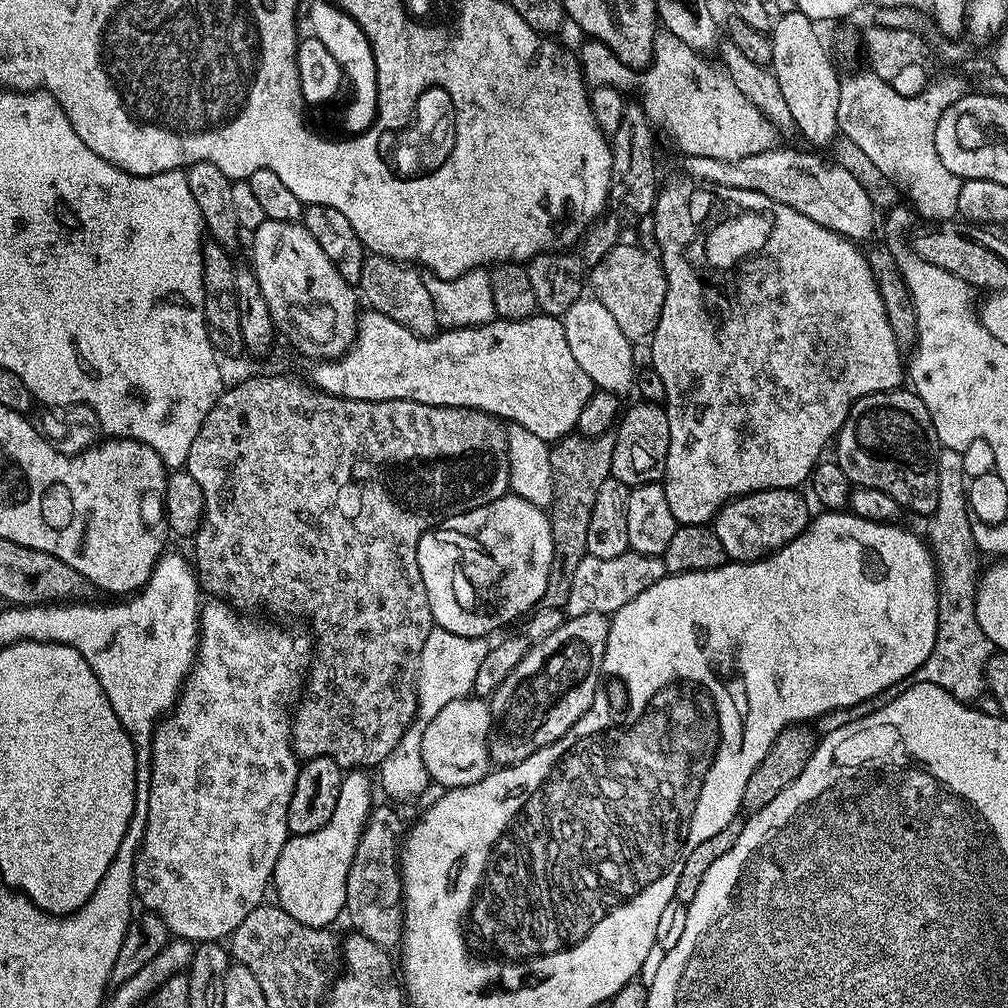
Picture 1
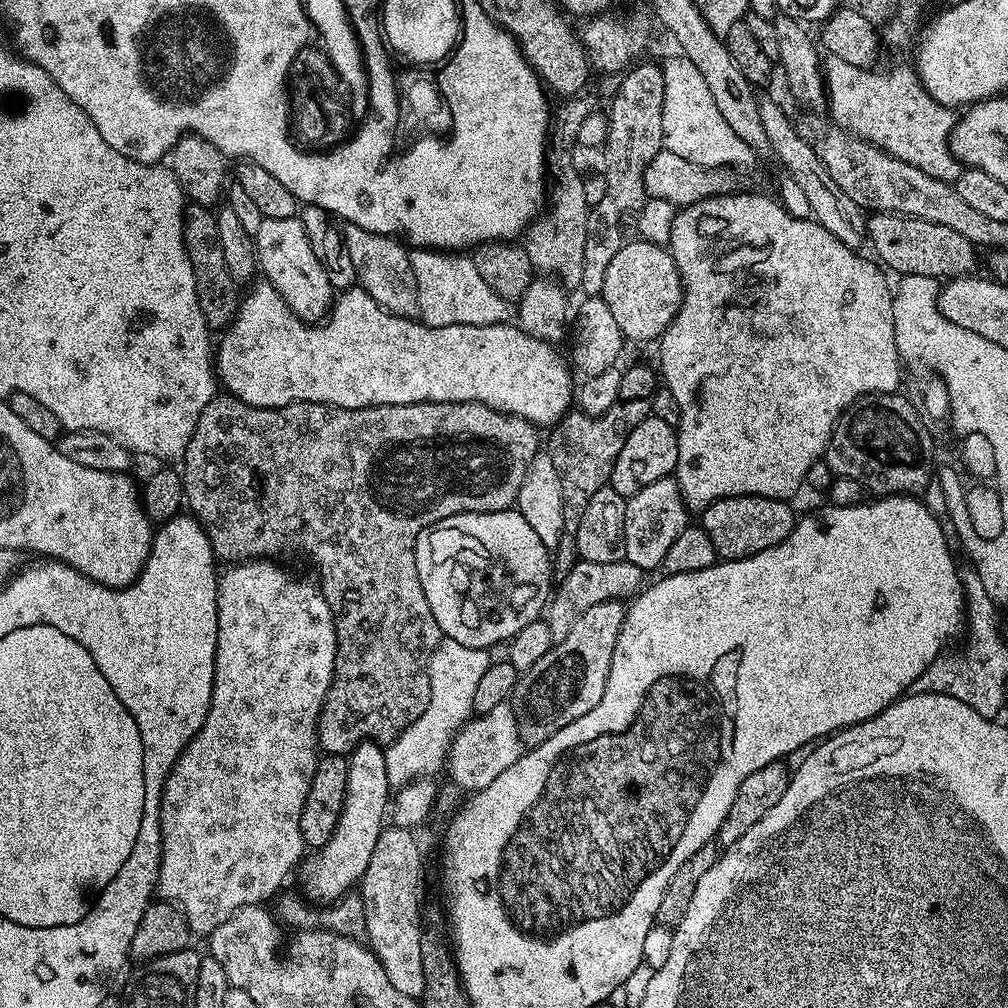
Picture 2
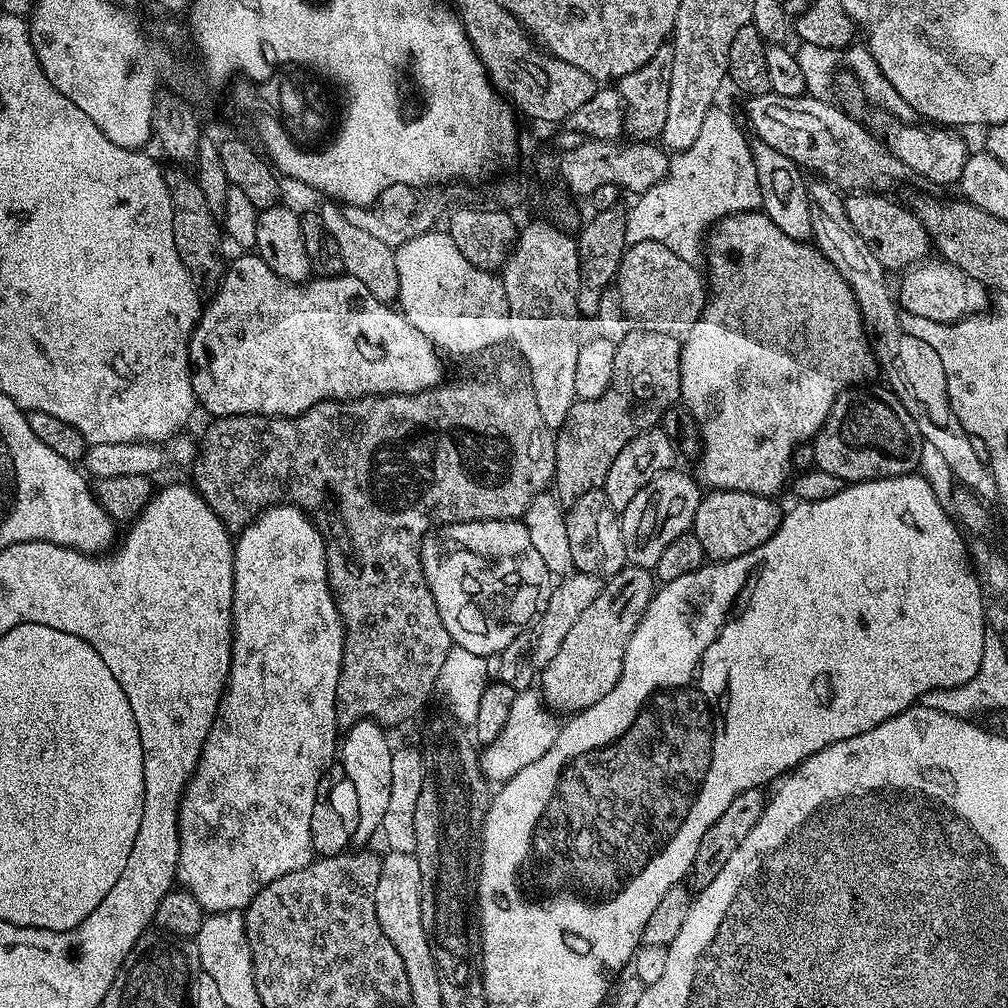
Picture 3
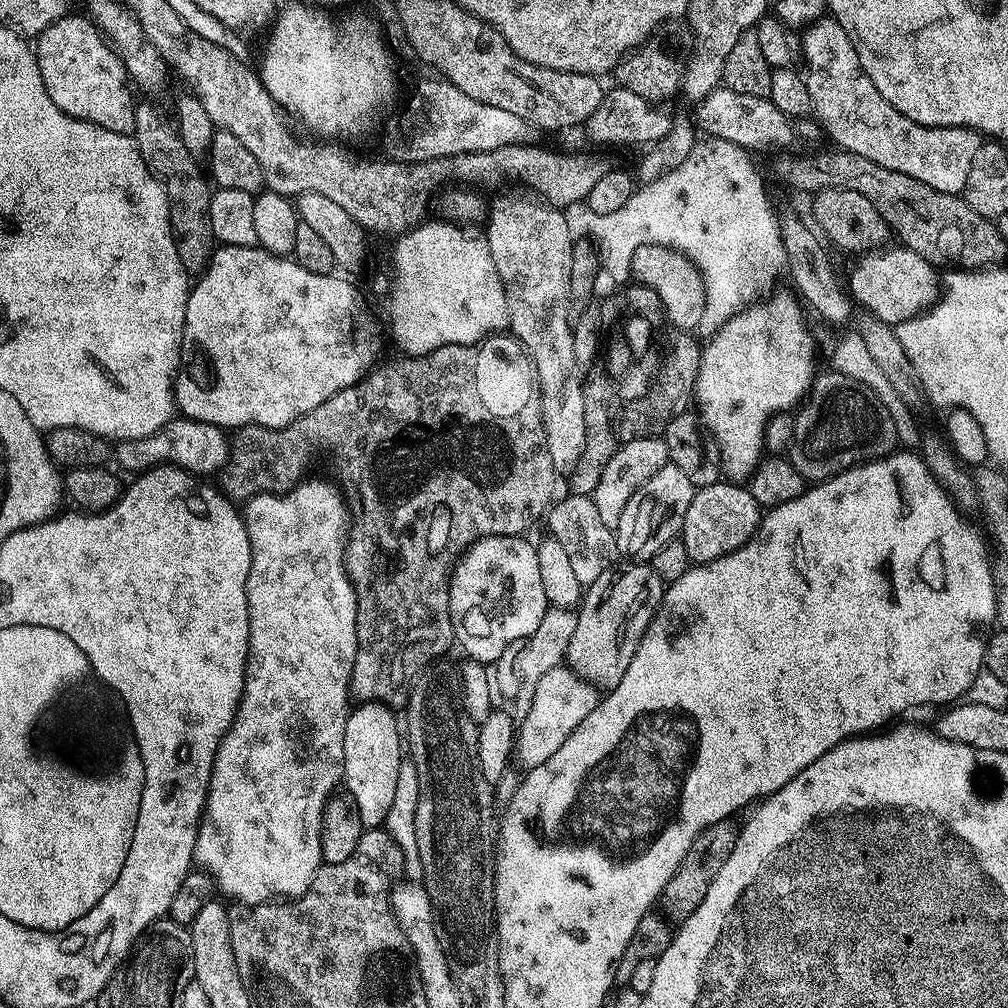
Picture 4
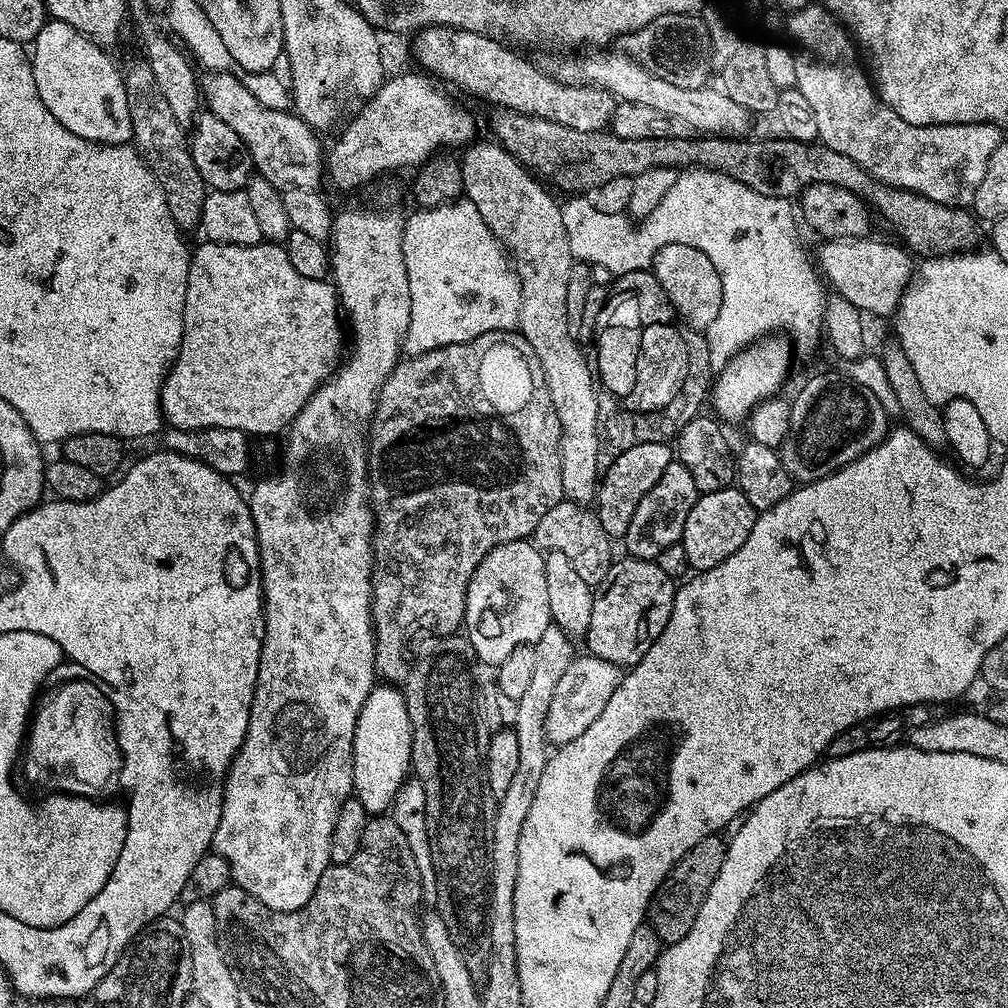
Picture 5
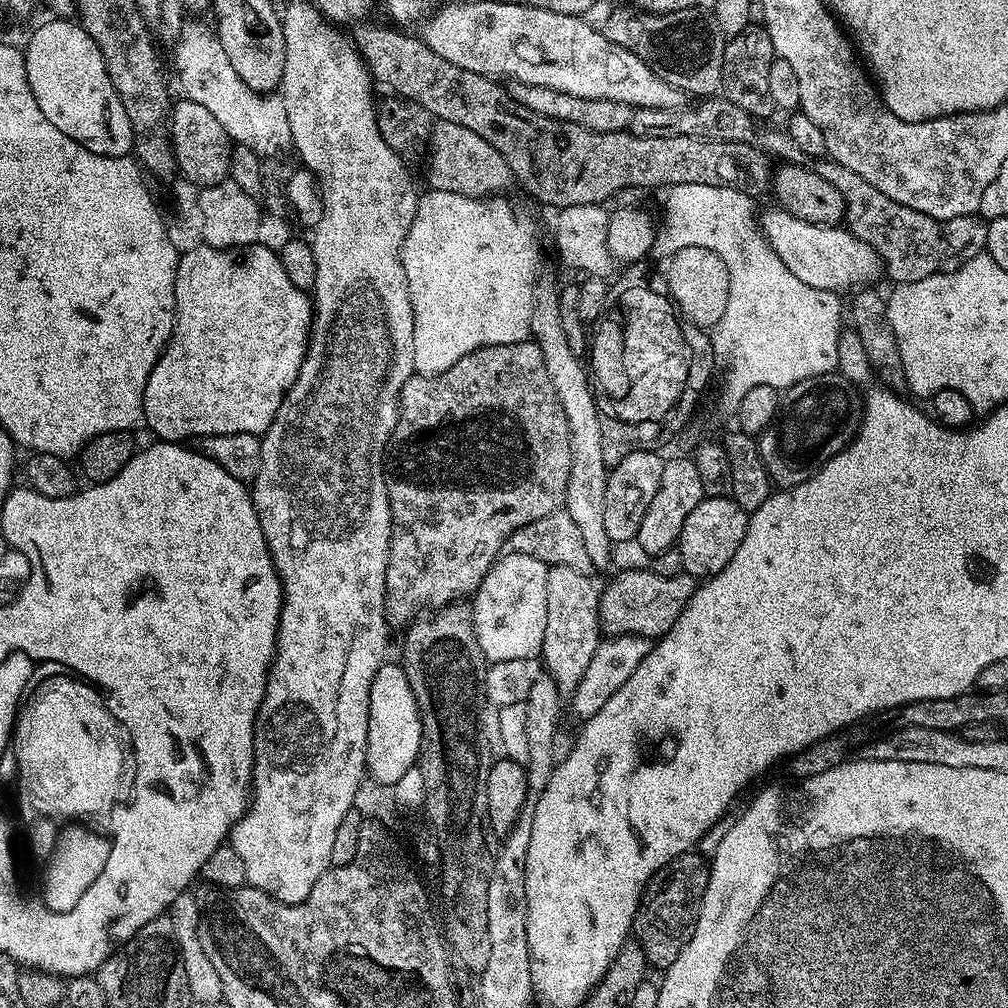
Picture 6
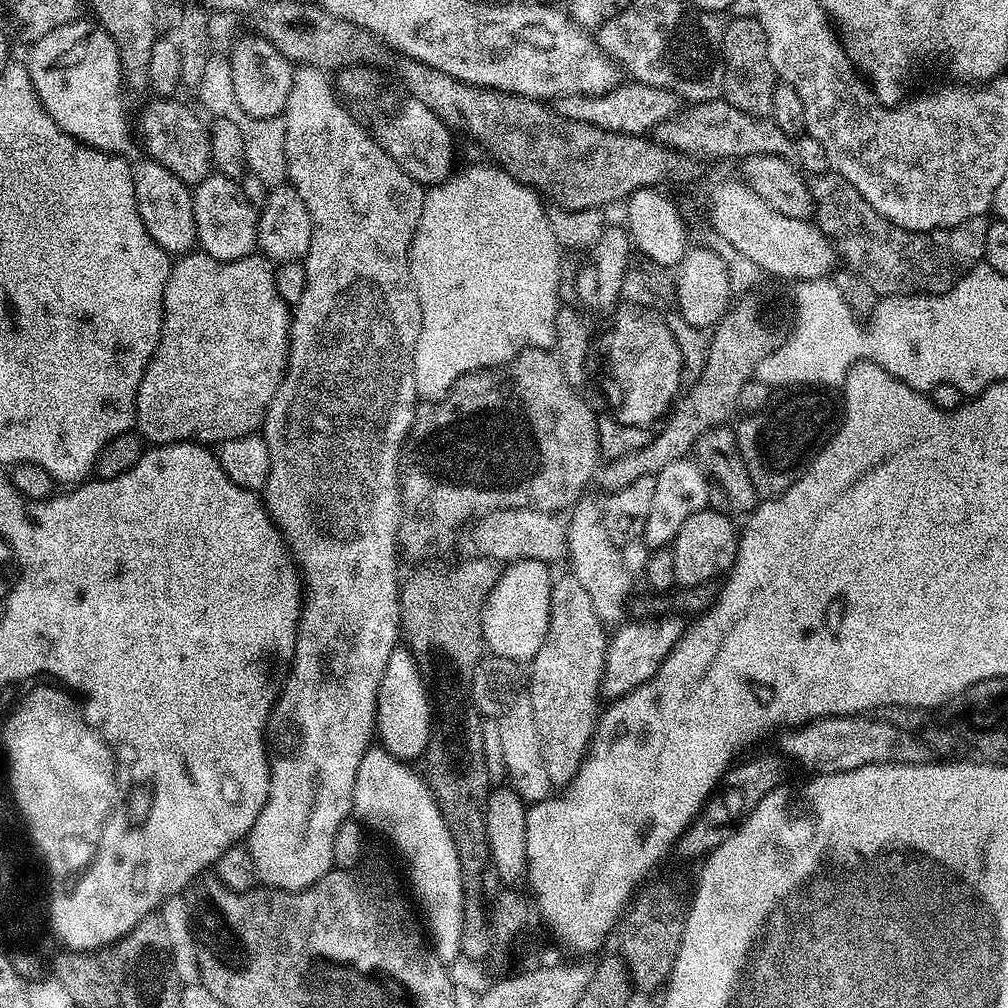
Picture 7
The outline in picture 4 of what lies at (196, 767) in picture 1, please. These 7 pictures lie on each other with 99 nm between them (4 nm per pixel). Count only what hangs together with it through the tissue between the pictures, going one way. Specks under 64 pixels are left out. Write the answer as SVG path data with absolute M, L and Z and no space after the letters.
M297 486L283 494L253 496L243 505L244 525L250 538L252 565L246 582L246 602L250 618L250 642L248 661L244 675L244 693L218 750L208 782L208 797L196 831L196 845L192 859L199 871L208 873L212 883L232 899L242 904L267 904L277 898L295 898L305 892L321 866L320 823L324 803L337 791L344 774L344 735L346 718L350 711L350 685L352 663L356 657L356 595L344 569L344 545L346 543L346 502L335 487L304 488Z

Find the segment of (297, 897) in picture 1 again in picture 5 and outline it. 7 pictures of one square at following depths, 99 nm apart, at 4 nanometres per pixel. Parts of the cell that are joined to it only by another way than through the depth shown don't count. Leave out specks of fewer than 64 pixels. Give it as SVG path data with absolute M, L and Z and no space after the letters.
M396 686L373 687L366 702L362 702L362 710L358 710L358 720L354 726L354 742L352 743L352 790L354 798L358 802L362 802L362 806L370 814L387 813L393 807L395 796L409 775L411 763L412 727L410 726L410 714L406 710L403 691Z

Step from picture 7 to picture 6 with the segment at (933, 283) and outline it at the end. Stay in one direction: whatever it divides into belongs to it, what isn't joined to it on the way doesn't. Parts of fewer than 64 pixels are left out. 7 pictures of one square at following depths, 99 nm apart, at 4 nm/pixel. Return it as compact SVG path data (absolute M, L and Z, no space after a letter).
M821 158L815 161L814 167L830 186L834 186L834 190L838 190L838 194L842 194L843 223L848 231L878 253L883 271L892 279L893 285L918 282L936 272L953 272L986 249L988 225L979 215L935 220L886 198L886 194L870 186L862 174L854 174L854 170L842 166L837 160Z

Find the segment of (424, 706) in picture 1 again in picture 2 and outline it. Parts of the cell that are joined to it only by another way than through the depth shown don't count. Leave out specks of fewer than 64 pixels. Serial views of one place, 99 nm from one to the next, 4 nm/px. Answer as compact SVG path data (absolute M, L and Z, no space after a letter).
M441 639L428 663L430 706L426 706L424 713L418 717L418 722L406 726L404 733L384 748L389 789L399 790L423 776L435 777L436 771L445 767L452 737L473 715L474 693L478 681L494 663L493 657L488 655L489 649L462 646L462 642Z

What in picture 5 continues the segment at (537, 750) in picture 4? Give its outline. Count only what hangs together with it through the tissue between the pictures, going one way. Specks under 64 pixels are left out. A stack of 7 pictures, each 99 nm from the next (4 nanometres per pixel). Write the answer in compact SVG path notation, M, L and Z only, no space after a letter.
M591 654L577 655L570 666L566 666L566 674L562 674L558 684L554 686L554 696L550 698L550 706L546 710L546 734L549 745L559 746L566 742L574 742L578 734L582 734L592 725L594 718L602 714L606 702L610 702L614 690L618 690L622 669L616 664L606 662Z

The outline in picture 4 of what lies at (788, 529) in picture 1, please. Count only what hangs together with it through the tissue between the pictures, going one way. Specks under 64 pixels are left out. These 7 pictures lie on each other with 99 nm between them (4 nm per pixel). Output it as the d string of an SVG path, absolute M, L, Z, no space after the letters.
M719 482L705 488L697 488L694 498L690 502L690 510L686 510L682 539L686 552L690 554L693 565L709 564L726 554L738 551L750 537L760 528L762 509L759 502L752 497L747 487L736 482Z

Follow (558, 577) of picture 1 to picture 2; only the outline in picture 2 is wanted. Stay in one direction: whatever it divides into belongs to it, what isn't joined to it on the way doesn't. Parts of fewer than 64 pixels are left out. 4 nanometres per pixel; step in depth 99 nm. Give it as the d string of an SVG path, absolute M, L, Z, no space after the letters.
M640 364L634 365L629 372L621 375L620 399L610 406L610 410L606 410L606 414L587 416L579 410L569 410L561 420L556 421L551 429L552 437L549 440L547 437L546 454L554 462L554 470L558 470L564 507L564 533L560 544L554 549L552 560L552 570L557 577L570 574L576 564L576 531L590 498L594 498L594 494L598 494L598 490L611 481L614 462L618 462L618 454L622 446L626 446L628 432L650 415L650 399L658 388L657 373L653 369L652 372Z

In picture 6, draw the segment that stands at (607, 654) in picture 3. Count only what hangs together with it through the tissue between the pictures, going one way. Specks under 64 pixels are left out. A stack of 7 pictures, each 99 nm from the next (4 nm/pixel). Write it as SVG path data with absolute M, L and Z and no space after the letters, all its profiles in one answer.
M651 567L628 568L620 572L600 594L600 626L608 636L665 636L678 622L678 614L690 602L698 587L697 577L681 574L663 576L654 574Z

